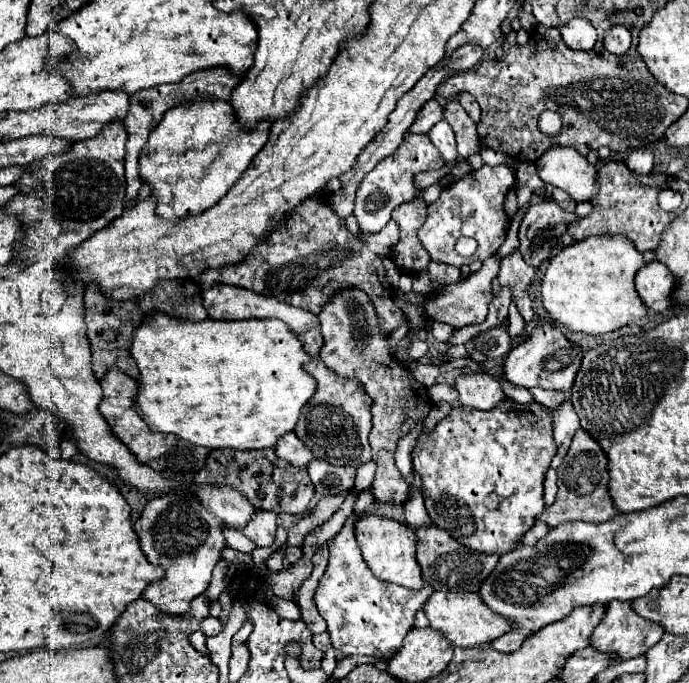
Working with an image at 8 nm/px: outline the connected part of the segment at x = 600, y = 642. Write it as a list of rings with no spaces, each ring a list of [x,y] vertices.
[[[611,601],[607,605],[603,621],[595,627],[591,635],[591,647],[605,653],[617,653],[621,661],[625,661],[625,659],[643,655],[649,647],[653,647],[663,637],[663,633],[665,629],[661,629],[659,625],[653,625],[653,621],[645,621],[643,617],[637,617],[637,613],[633,613],[631,601]]]

